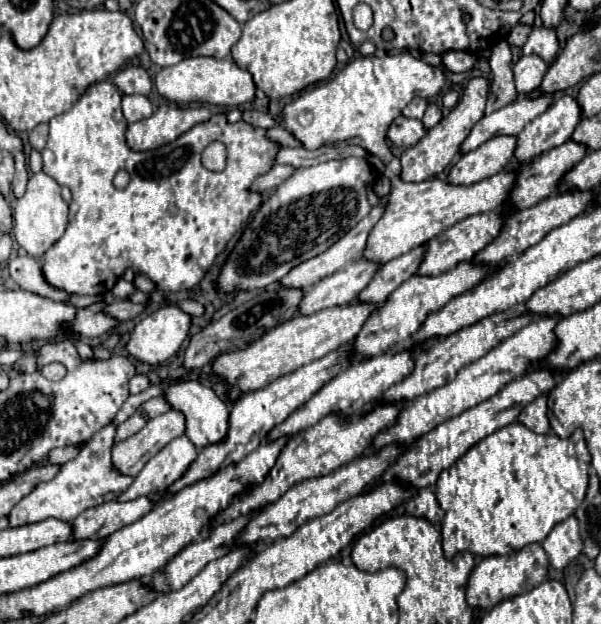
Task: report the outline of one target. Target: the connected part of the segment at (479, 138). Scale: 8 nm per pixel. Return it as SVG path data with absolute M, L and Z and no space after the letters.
M517 97L511 105L505 105L491 115L485 115L475 123L469 137L461 143L461 155L477 149L491 137L499 135L517 135L529 121L541 115L549 107L551 97L537 97L537 101L529 97Z

